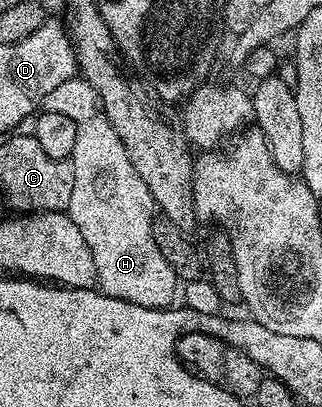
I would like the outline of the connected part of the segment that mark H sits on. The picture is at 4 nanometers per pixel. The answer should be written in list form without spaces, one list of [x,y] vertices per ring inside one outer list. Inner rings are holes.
[[[103,114],[78,123],[77,140],[74,141],[74,153],[70,162],[74,169],[74,186],[66,213],[72,218],[74,225],[78,225],[78,233],[82,233],[82,241],[86,241],[94,257],[99,290],[110,297],[130,301],[134,305],[171,308],[172,298],[175,295],[177,298],[178,295],[178,280],[174,269],[166,265],[166,257],[158,253],[158,245],[154,245],[152,220],[158,215],[156,202],[154,197],[150,197],[150,189],[146,189],[146,181],[142,181],[142,177],[135,172],[134,165],[126,154],[125,146]]]

